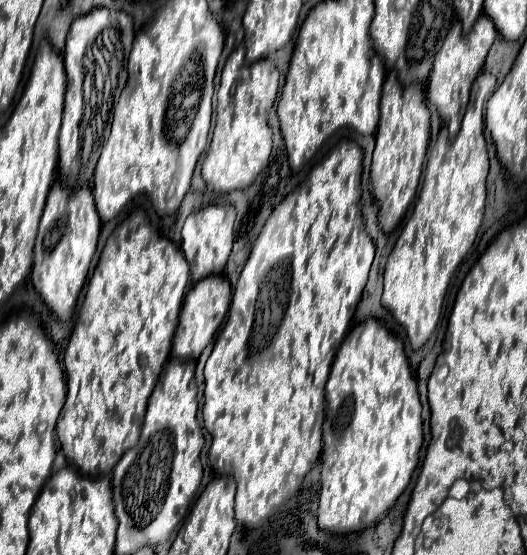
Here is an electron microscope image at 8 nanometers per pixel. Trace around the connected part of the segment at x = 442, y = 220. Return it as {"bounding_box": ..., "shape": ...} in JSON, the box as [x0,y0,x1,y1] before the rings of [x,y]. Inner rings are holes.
{"bounding_box":[381,70,497,350],"shape":[[[483,70],[483,72],[475,78],[473,88],[471,88],[469,106],[467,106],[467,112],[465,112],[465,116],[463,116],[459,134],[457,134],[457,138],[449,144],[447,154],[445,154],[441,166],[439,166],[439,170],[437,170],[437,176],[435,176],[433,180],[427,180],[427,176],[425,176],[423,188],[421,188],[419,198],[417,198],[417,202],[415,202],[415,206],[413,206],[413,214],[411,214],[411,218],[405,222],[405,226],[403,226],[403,230],[401,230],[401,234],[399,234],[399,238],[397,238],[397,242],[395,242],[389,258],[387,258],[387,264],[385,264],[385,274],[383,274],[383,300],[381,300],[381,302],[383,302],[383,306],[393,314],[393,318],[407,330],[411,348],[415,348],[415,350],[417,350],[419,346],[423,346],[423,344],[429,340],[429,336],[433,334],[433,330],[435,330],[435,326],[437,326],[437,322],[439,322],[439,316],[441,316],[441,306],[443,306],[443,298],[445,298],[449,280],[451,280],[455,268],[459,266],[459,262],[463,260],[463,256],[467,254],[467,250],[473,246],[475,236],[477,236],[477,230],[479,230],[481,220],[483,220],[483,208],[485,208],[485,178],[487,178],[487,172],[489,172],[489,158],[487,158],[487,148],[485,148],[485,138],[483,138],[483,110],[485,110],[485,104],[487,104],[487,100],[491,98],[491,94],[493,94],[493,90],[495,90],[495,84],[497,84],[497,76],[491,74],[491,72],[487,72],[487,70]]]}

